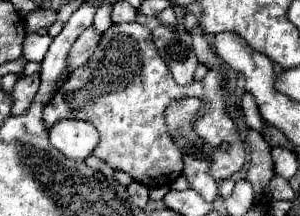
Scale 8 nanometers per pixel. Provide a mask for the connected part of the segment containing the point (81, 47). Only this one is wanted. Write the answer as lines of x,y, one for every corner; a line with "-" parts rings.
86,28
86,30
78,36
78,40
74,42
74,46
72,46
72,50
68,52
68,58
66,58
66,68
68,68
68,72
74,72
78,66
84,66
84,64
90,60
90,54
94,54
100,36
102,36
102,34
94,32
94,28

